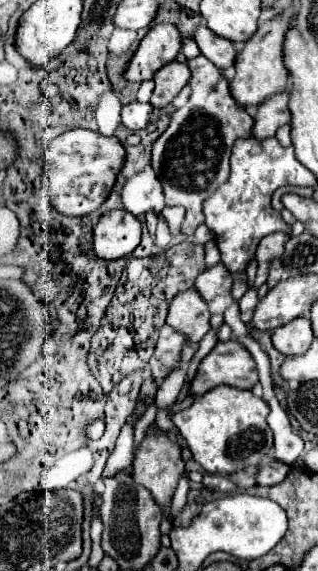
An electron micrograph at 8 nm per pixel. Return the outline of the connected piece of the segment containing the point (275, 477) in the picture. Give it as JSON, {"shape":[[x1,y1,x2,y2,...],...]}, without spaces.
{"shape":[[269,461,269,463,261,465,261,471,257,475,257,483,271,487,271,485,281,483,287,475,289,475,289,467,287,465,283,465,281,461]]}

